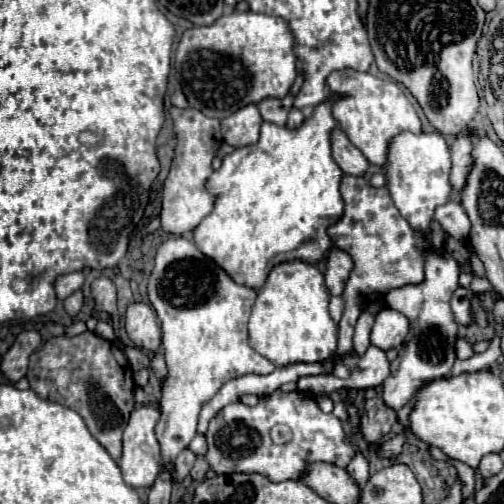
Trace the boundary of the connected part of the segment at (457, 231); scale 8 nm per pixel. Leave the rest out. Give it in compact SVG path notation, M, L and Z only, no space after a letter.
M448 200L444 206L438 206L438 210L434 212L434 220L442 226L442 230L460 240L466 238L470 234L470 220L462 208L462 204L458 200Z

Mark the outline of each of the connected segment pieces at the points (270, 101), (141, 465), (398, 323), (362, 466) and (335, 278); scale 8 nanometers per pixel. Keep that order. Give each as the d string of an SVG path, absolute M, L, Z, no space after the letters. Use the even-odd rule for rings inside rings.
M284 96L284 98L266 98L258 104L258 110L266 122L274 122L278 126L286 126L288 112L294 104L294 96Z
M150 404L134 408L134 414L130 414L130 422L124 430L124 450L122 450L122 458L118 462L124 482L128 486L134 486L134 488L152 486L160 472L160 446L158 446L158 440L154 434L154 426L156 426L158 418L160 418L160 410Z
M384 308L372 326L370 332L370 344L380 350L390 350L402 346L404 338L408 334L408 318L400 314L398 310Z
M358 452L358 454L352 458L352 462L348 464L346 472L348 472L350 476L354 476L360 486L364 486L364 482L366 482L368 476L370 476L370 474L368 474L368 462L366 462L366 458Z
M334 248L330 252L324 276L326 276L326 288L332 296L340 296L344 292L344 286L352 268L354 268L354 262L344 250Z

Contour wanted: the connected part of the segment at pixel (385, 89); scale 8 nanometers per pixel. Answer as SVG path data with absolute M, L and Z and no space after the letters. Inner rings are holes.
M336 70L330 72L326 78L328 88L332 94L342 94L338 102L334 102L334 118L340 126L340 130L348 136L348 140L368 158L370 164L376 166L386 166L386 154L388 154L388 144L398 132L422 132L420 118L402 92L402 88L394 80L382 80L372 76L370 72L358 72L358 70Z

